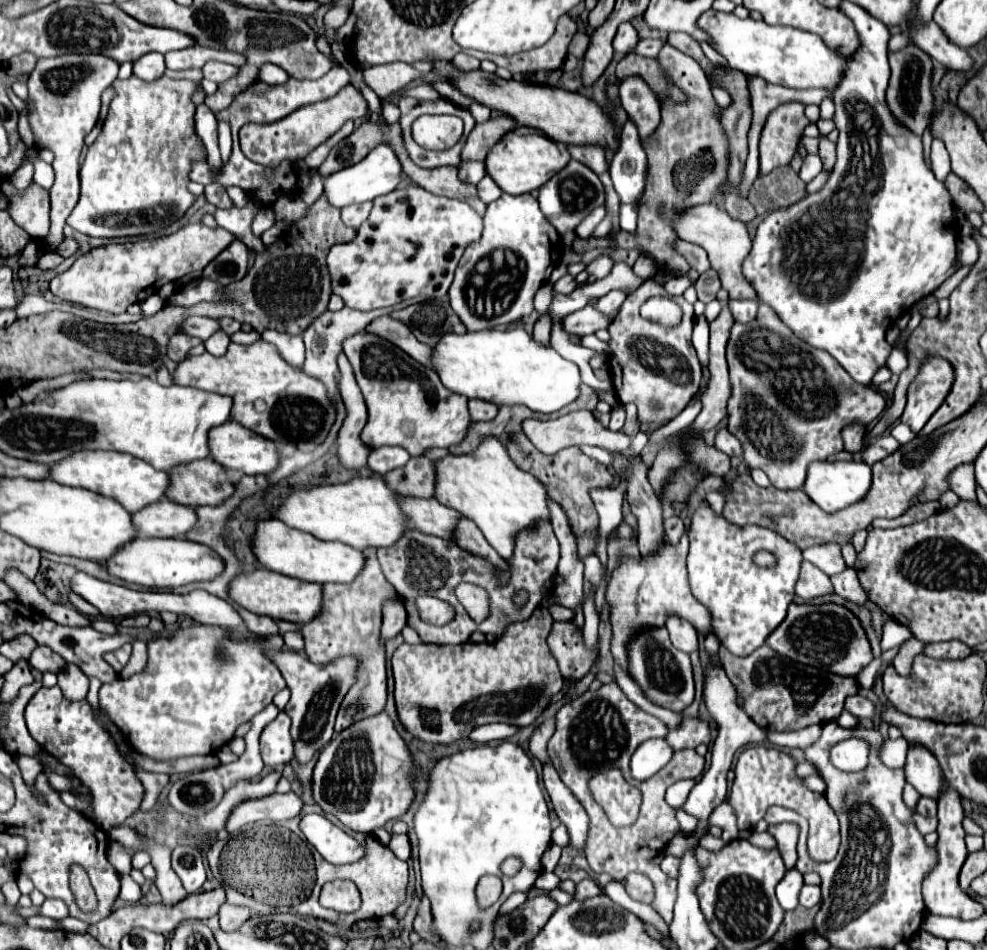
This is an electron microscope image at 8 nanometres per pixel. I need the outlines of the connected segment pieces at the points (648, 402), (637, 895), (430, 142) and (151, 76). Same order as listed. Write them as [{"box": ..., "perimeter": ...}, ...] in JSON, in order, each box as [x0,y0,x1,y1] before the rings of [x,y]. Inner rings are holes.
[{"box":[609,280,701,422],"perimeter":[[[647,280],[641,288],[631,292],[623,306],[619,308],[613,324],[609,324],[609,372],[613,378],[615,392],[619,402],[633,402],[639,408],[639,422],[663,422],[667,418],[675,418],[691,400],[691,396],[699,388],[701,366],[697,360],[697,352],[691,344],[693,330],[693,304],[689,304],[683,296],[675,296],[673,300],[683,308],[683,320],[677,328],[663,328],[639,316],[641,304],[651,296],[669,296],[667,290],[655,280]]]},{"box":[625,874,653,902],"perimeter":[[[629,874],[625,878],[625,890],[633,900],[653,902],[653,884],[643,874]]]},{"box":[411,116,463,150],"perimeter":[[[419,116],[411,126],[413,140],[427,150],[445,150],[463,134],[459,116]]]},{"box":[133,52,165,82],"perimeter":[[[149,52],[133,64],[133,76],[137,76],[139,80],[153,82],[159,80],[163,74],[165,74],[165,60],[163,54],[159,52]]]}]

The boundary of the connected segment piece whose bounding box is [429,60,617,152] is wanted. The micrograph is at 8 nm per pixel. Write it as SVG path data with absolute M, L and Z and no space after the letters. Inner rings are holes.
M429 60L433 74L447 78L463 96L491 108L505 112L507 116L513 116L517 120L517 126L529 126L537 128L549 138L563 142L563 144L599 144L609 146L613 152L617 150L615 142L615 124L613 118L609 118L607 110L591 102L579 92L567 92L553 86L543 84L525 84L517 80L503 80L493 72L485 72L481 68L463 72L453 66L453 62L447 60Z

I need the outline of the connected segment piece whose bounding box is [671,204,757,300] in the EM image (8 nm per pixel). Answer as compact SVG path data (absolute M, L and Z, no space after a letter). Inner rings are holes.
M699 204L697 208L689 208L689 212L675 212L671 218L671 224L681 240L705 248L705 252L709 254L711 268L719 274L721 286L723 290L727 290L731 300L739 300L739 298L757 300L755 290L751 288L751 284L745 280L741 272L741 264L751 250L751 236L747 232L747 224L731 218L725 212L725 208L715 204Z

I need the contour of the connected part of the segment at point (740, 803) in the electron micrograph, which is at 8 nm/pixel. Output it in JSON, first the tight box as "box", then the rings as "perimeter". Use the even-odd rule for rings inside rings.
{"box":[727,746,839,860],"perimeter":[[[753,746],[741,752],[734,769],[735,779],[733,788],[729,792],[727,802],[731,804],[735,816],[737,816],[737,828],[739,830],[753,830],[755,824],[765,816],[765,810],[769,806],[785,806],[795,812],[799,812],[809,822],[809,854],[813,860],[833,860],[839,850],[839,820],[829,808],[829,802],[823,794],[817,794],[809,790],[803,784],[803,776],[797,776],[795,772],[797,762],[783,750],[777,748],[765,748],[765,746]]]}

